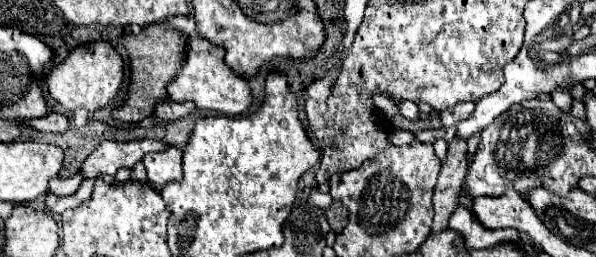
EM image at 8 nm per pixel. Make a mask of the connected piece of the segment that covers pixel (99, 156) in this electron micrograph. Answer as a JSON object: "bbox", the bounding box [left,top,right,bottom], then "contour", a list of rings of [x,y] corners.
{"bbox":[79,140,167,178],"contour":[[[133,140],[133,142],[101,142],[97,150],[81,164],[79,176],[95,178],[95,176],[115,176],[119,168],[133,168],[133,164],[141,162],[141,158],[149,152],[159,152],[167,148],[165,142],[157,140]]]}

